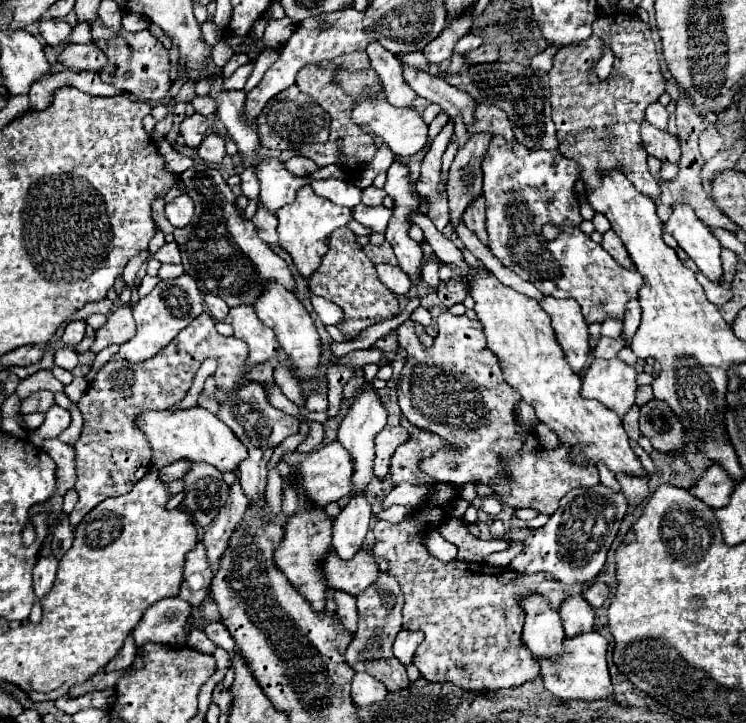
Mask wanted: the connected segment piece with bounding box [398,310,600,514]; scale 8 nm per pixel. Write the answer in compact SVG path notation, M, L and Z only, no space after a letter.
M446 310L446 312L440 312L440 316L438 316L438 336L436 336L436 340L434 340L434 346L428 348L428 350L422 348L422 352L416 354L416 356L408 356L408 358L406 358L406 364L404 364L404 368L402 368L402 374L400 374L400 378L398 378L398 404L400 404L402 414L404 414L414 426L418 426L418 428L422 428L422 430L430 430L430 432L442 436L444 440L448 440L450 444L456 446L456 450L436 452L434 456L422 460L422 470L424 470L426 474L434 476L434 480L452 482L452 484L458 484L458 486L462 486L462 484L466 484L466 482L490 484L490 486L496 486L494 492L496 492L496 494L500 496L500 500L502 500L504 504L508 504L510 508L536 508L536 510L542 512L542 514L554 514L556 508L558 508L560 498L562 498L566 492L570 492L572 488L578 488L578 486L586 486L586 488L596 486L596 484L600 482L600 480L598 480L598 470L596 470L596 468L578 468L574 462L570 462L568 452L566 452L566 448L562 448L562 446L558 446L558 448L554 448L554 450L538 448L540 444L538 444L536 434L534 434L534 432L524 432L524 430L516 424L516 420L514 420L514 404L516 404L518 400L520 400L518 392L516 392L514 388L510 388L510 384L506 384L506 380L504 380L504 372L502 372L502 366L500 366L498 356L486 346L486 338L484 338L484 332L482 332L482 324L478 324L478 320L470 320L468 316L454 316L454 314L450 314L448 310Z

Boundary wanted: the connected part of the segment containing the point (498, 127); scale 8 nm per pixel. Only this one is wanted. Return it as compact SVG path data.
M480 104L478 112L476 112L476 124L474 124L474 128L468 128L468 132L470 134L474 134L474 132L486 132L486 134L492 134L492 136L500 134L508 142L514 142L514 134L512 134L512 128L510 128L506 112L502 112L496 106L484 106L484 104Z

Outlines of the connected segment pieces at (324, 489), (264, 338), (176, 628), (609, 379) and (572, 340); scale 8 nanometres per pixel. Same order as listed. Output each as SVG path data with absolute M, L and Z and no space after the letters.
M338 440L310 452L308 458L298 464L298 470L306 496L316 506L340 500L352 490L354 458Z
M244 306L242 308L230 308L226 322L234 328L234 336L242 338L248 348L248 364L264 364L272 358L276 358L278 354L278 342L276 336L270 328L266 328L260 320L258 314L254 310L254 306Z
M178 596L164 598L144 612L140 624L132 632L132 638L138 648L148 642L182 646L186 644L188 636L188 632L184 630L188 616L192 616L190 604L186 604Z
M618 358L594 360L582 380L580 396L598 400L608 410L624 416L634 404L636 370Z
M544 296L542 300L538 300L538 304L552 318L552 328L568 366L574 372L580 372L586 366L590 354L588 326L582 320L580 306L572 298L552 296Z

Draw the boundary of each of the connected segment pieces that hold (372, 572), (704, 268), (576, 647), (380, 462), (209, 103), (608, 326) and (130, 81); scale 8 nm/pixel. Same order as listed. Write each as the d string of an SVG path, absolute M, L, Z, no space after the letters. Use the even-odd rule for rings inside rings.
M366 550L358 552L352 560L340 560L336 552L330 552L324 560L324 576L330 588L358 596L380 576L380 568Z
M674 204L672 210L674 212L670 220L664 224L664 230L676 238L678 246L696 262L696 266L706 278L710 278L716 284L722 282L720 242L686 204Z
M586 632L574 638L566 638L566 650L556 662L540 660L540 668L542 668L540 676L544 678L546 690L560 700L596 702L596 700L606 700L608 696L612 696L614 688L612 688L612 680L608 672L606 648L608 648L608 642L598 632Z
M384 426L376 434L376 458L374 458L374 474L384 478L390 466L390 458L394 450L408 440L408 432L402 426Z
M196 96L196 98L192 100L192 104L194 104L194 110L196 110L198 114L202 114L202 116L208 116L208 114L214 112L214 100L210 100L210 96L204 96L204 98Z
M606 320L606 322L602 322L602 336L618 338L618 332L622 332L622 322L618 322L618 320Z
M100 20L92 22L92 38L98 48L102 48L108 56L108 66L100 70L100 76L106 84L112 84L116 90L128 92L138 100L162 100L172 82L170 82L170 58L160 40L156 40L148 30L142 32L126 32L118 34L106 30Z

